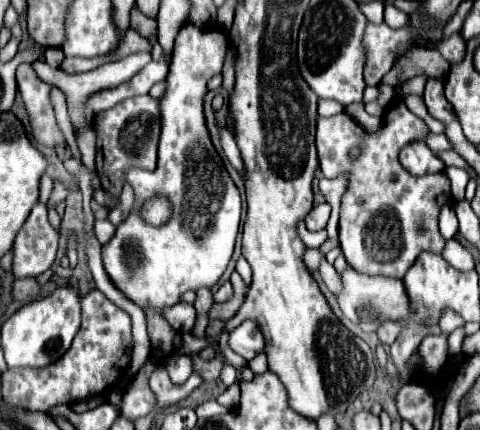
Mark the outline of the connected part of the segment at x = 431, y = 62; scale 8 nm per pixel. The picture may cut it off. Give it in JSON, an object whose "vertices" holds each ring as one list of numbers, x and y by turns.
{"vertices":[[410,45,408,51,396,59,394,67,390,69,390,73,386,73,382,83,396,87,420,73,426,73,442,81,448,75,448,71,450,71,450,63,438,51,418,49,416,45]]}

